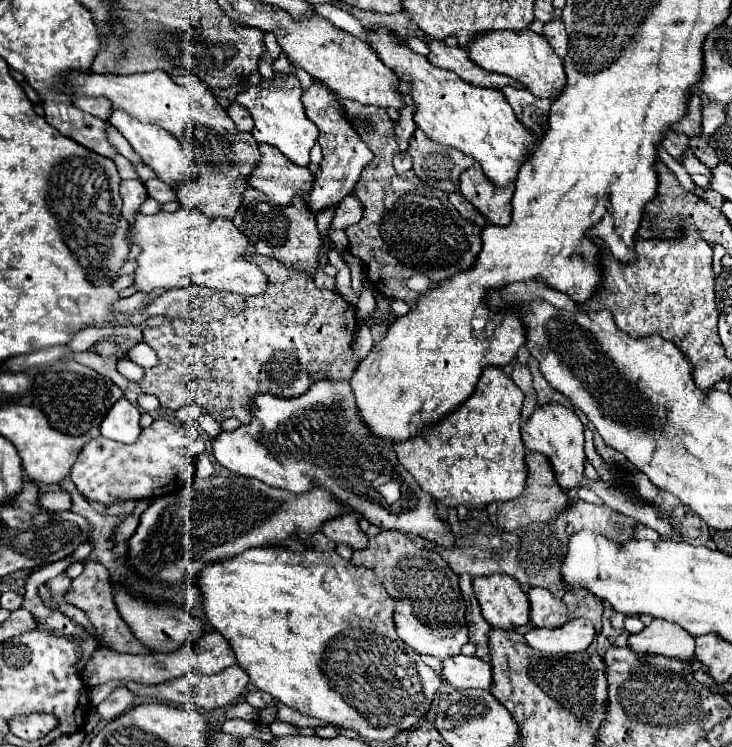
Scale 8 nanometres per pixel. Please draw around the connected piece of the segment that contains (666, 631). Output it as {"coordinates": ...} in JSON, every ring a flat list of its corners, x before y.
{"coordinates":[[654,619,640,633,630,635,628,645,638,653,660,653,682,661,692,661,696,639,680,625,664,619]]}

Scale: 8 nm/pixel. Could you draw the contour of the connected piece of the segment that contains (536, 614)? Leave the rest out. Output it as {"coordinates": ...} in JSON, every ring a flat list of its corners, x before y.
{"coordinates":[[544,587,528,589,530,619,536,627,562,627,568,621,568,609,562,599]]}

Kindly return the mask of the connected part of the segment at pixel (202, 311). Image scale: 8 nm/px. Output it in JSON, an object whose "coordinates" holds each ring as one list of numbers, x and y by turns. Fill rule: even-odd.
{"coordinates":[[254,255,252,259,270,279,270,287,262,295,246,297,192,285,164,291,144,309,144,315,170,317,170,321,162,327,144,327,144,341,154,347,160,363,146,369,144,379,138,383,144,393,158,397,162,407,178,411,184,405,198,403,216,421,236,417,248,425,252,421,250,405,258,395,270,393,282,399,296,399,318,379,350,379,350,373,356,369,356,357,352,351,358,329,354,307,350,307,338,291,318,289,310,277,290,273,290,269,286,269,280,261,262,255],[178,319,186,319,186,327,182,327,180,333]]}

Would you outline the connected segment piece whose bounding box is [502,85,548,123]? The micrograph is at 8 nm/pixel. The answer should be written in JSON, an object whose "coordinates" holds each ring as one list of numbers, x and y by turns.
{"coordinates":[[506,85,502,87,502,93,506,95,508,103,514,107,514,113,518,115,518,120,522,123,522,105,536,105,536,107,542,107,546,109,548,107,548,101,546,99,538,99,536,95,532,95,530,91,526,91,526,87,512,87,512,85]]}

